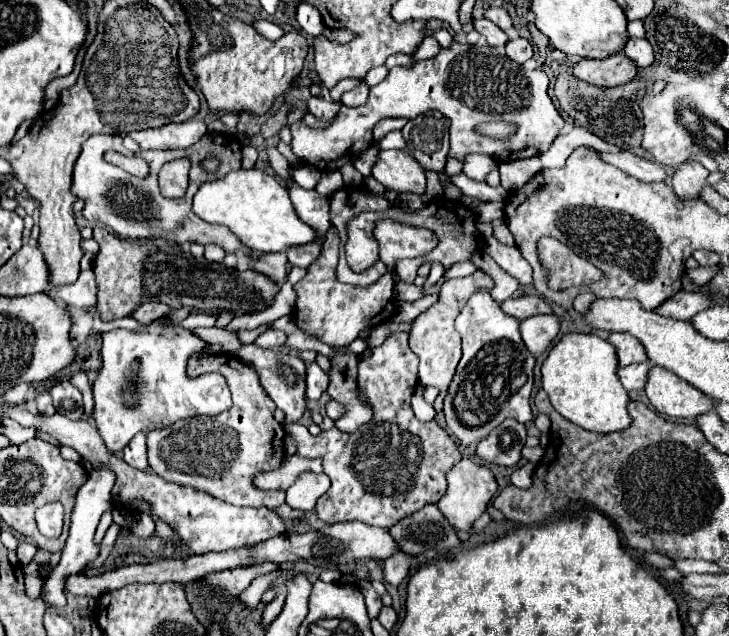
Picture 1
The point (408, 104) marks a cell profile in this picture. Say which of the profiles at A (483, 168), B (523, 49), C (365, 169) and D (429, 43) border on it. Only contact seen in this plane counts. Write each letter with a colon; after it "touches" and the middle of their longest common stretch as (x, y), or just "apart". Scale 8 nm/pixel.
A: touches (480, 153)
B: touches (509, 58)
C: touches (363, 152)
D: touches (429, 57)

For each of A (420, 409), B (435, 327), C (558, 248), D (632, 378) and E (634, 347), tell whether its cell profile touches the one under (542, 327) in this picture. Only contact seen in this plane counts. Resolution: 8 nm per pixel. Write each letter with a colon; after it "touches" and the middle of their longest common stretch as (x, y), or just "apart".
A: apart
B: apart
C: apart
D: apart
E: apart

